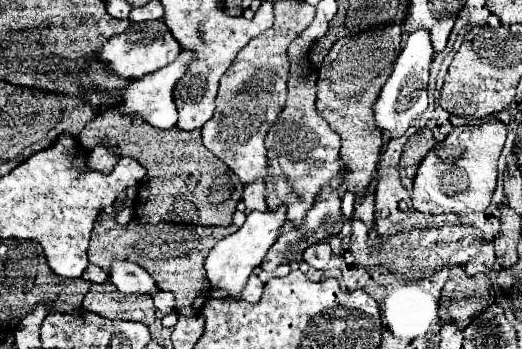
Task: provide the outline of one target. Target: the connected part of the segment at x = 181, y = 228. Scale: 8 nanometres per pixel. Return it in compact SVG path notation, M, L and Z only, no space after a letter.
M112 214L98 216L98 220L94 222L90 246L88 246L88 260L96 266L102 266L106 272L110 272L112 258L136 262L156 280L160 290L168 290L176 296L176 314L190 318L200 314L202 304L210 290L206 272L204 272L204 258L208 256L210 248L214 248L218 240L232 234L234 230L238 230L234 224L226 228L184 226L184 224L170 224L170 222L142 224L138 218L134 218L130 226L122 228L114 222Z

